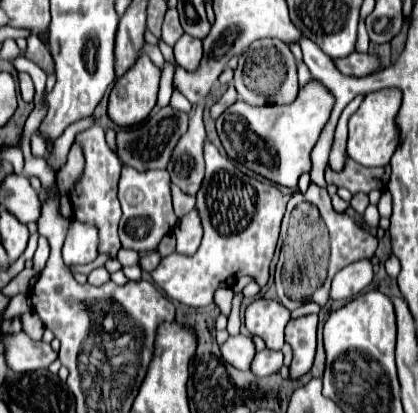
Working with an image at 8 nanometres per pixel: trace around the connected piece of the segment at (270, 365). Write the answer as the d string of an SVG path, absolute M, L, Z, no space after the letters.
M259 351L251 363L251 371L257 377L267 377L277 373L283 367L283 353L281 351Z

